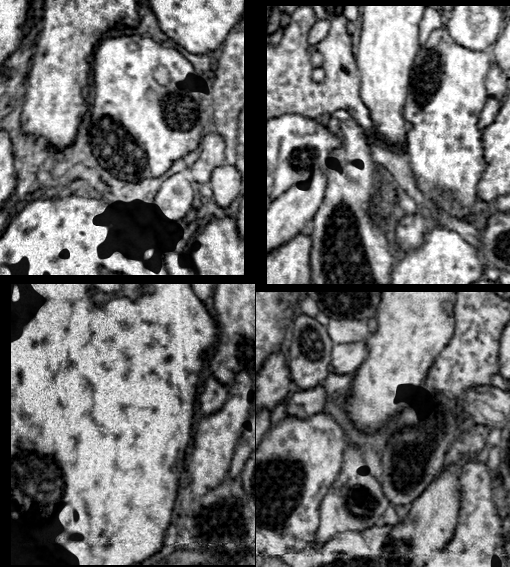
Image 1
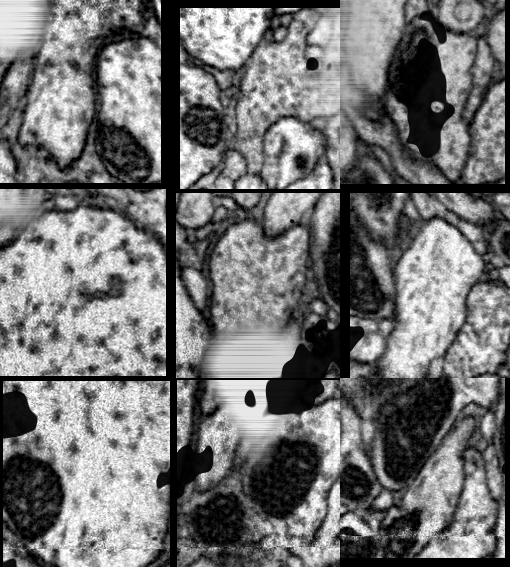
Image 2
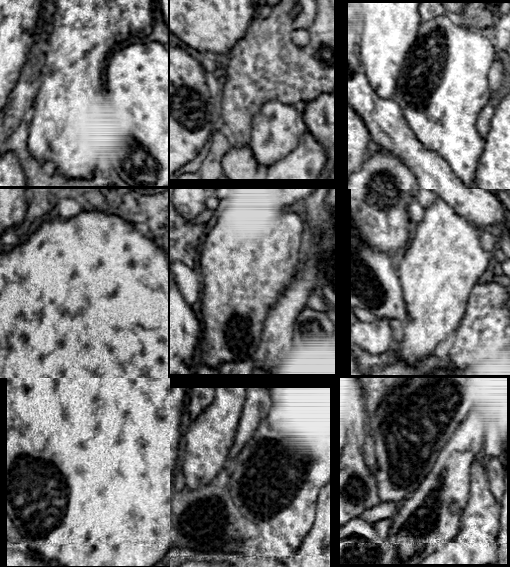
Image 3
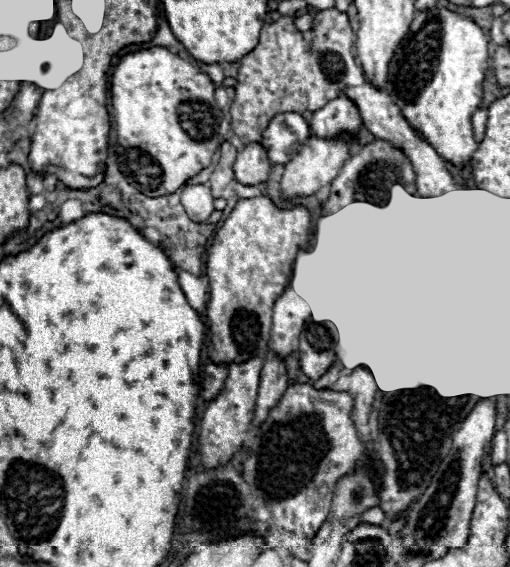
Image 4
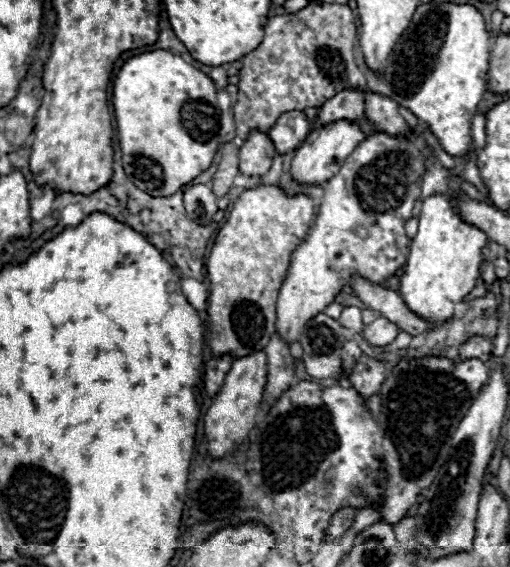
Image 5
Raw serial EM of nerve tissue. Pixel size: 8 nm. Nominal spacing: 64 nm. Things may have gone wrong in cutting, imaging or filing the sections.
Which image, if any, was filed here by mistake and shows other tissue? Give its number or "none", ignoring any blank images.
none

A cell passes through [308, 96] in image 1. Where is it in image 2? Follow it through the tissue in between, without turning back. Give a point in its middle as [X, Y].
[278, 84]

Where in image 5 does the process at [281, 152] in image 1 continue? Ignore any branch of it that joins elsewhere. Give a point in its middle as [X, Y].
[288, 133]

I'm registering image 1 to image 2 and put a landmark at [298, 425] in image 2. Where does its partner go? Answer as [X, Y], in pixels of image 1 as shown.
[293, 432]

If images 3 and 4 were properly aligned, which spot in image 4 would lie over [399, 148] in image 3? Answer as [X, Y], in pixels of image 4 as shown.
[392, 145]

